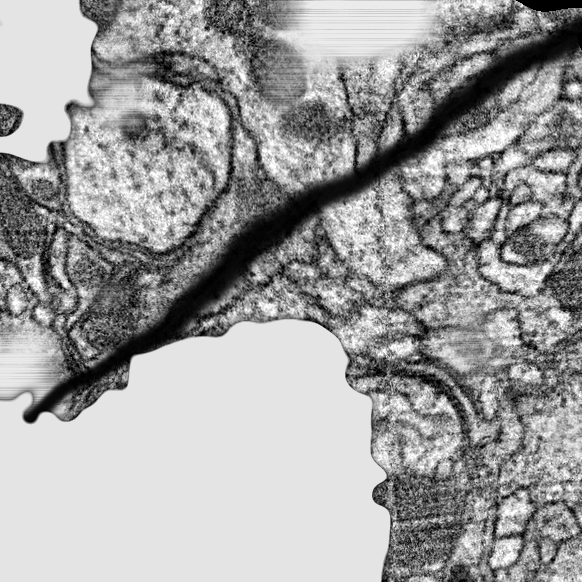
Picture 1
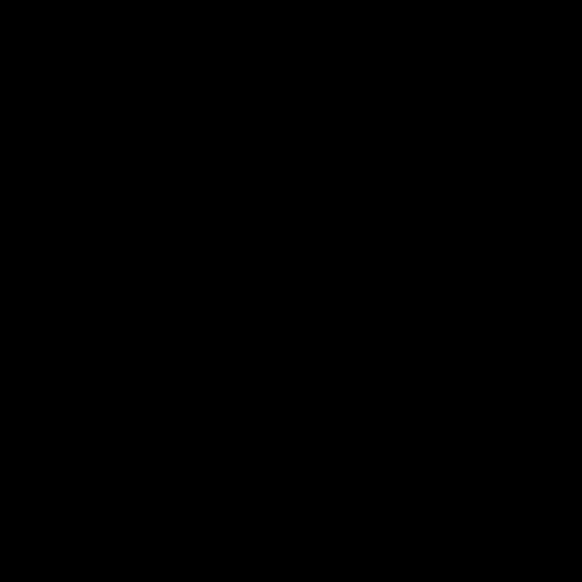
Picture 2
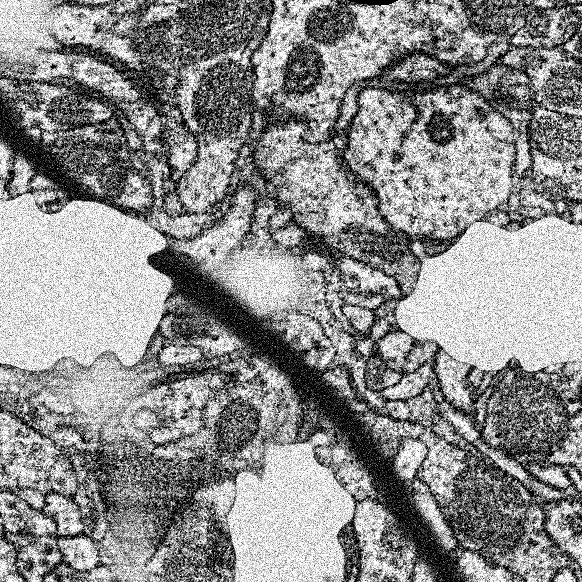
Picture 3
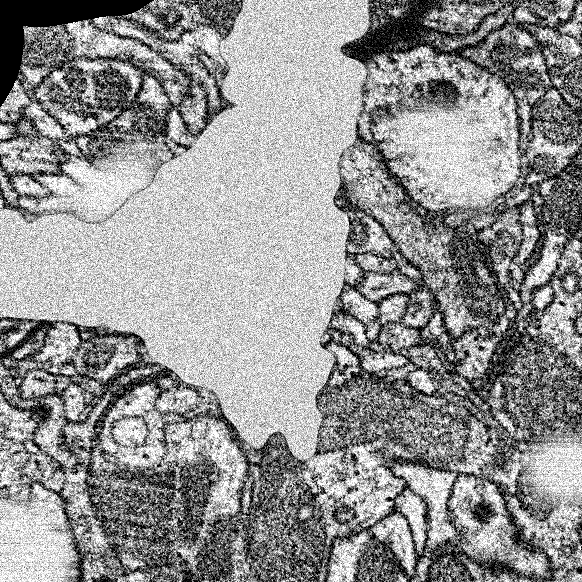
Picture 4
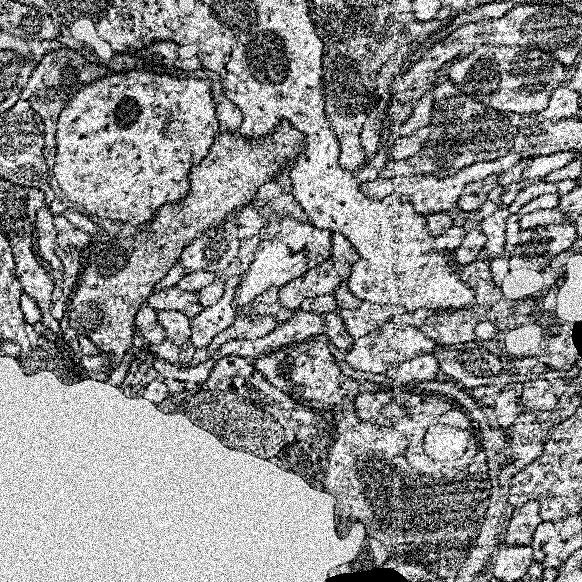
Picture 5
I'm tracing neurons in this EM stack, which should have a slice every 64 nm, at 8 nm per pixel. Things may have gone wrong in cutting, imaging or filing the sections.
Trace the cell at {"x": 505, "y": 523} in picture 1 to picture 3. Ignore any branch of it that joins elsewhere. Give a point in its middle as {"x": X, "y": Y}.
{"x": 61, "y": 508}

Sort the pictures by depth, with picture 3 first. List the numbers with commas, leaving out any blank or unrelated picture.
3, 5, 4, 1

